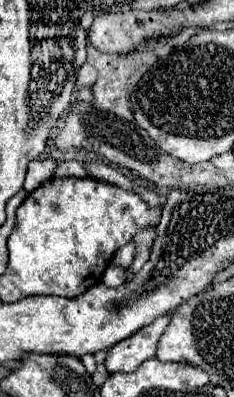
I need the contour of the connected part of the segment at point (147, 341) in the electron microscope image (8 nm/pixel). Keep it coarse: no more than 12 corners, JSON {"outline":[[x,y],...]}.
{"outline":[[171,313],[107,351],[107,371],[131,373],[155,357]]}

